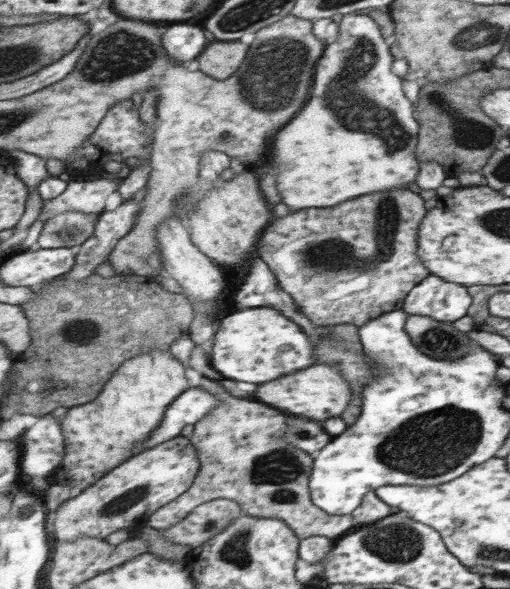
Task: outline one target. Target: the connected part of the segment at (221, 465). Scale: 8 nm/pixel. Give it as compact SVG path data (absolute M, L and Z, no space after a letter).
M205 377L200 379L196 389L221 397L221 403L217 403L193 425L190 441L201 462L198 475L187 492L170 504L156 509L145 519L144 524L164 531L183 520L199 505L226 498L237 502L245 515L281 519L300 540L317 536L334 541L348 533L354 525L354 518L350 514L331 515L312 503L308 488L314 459L283 441L285 413L258 401L235 399L225 393L219 383Z

